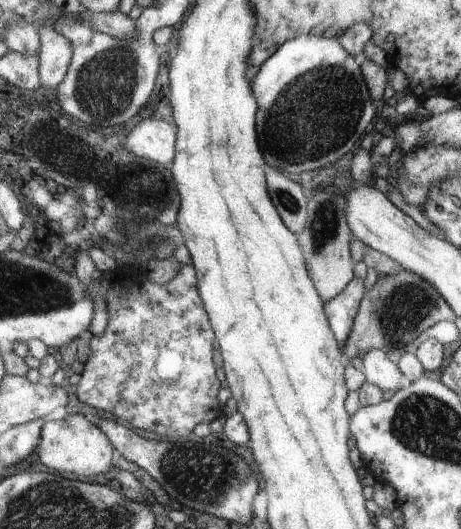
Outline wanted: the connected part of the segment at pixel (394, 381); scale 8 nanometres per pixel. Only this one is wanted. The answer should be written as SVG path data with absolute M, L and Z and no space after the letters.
M371 348L367 356L363 356L363 371L369 383L376 384L384 391L393 390L396 393L404 387L407 378L398 363L389 360L385 353L384 350Z

